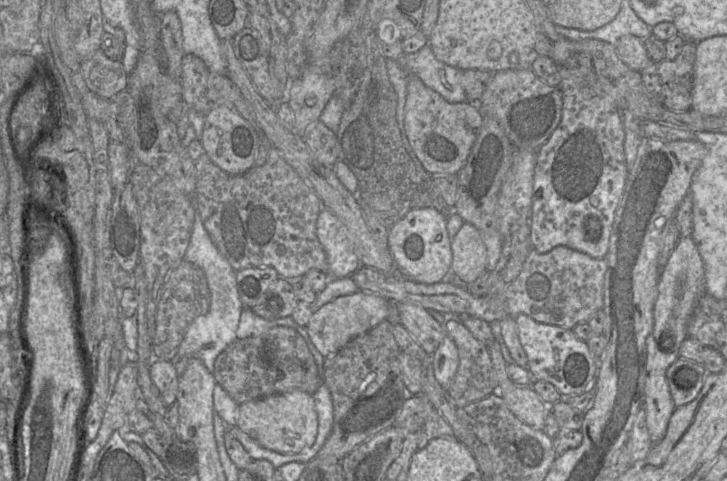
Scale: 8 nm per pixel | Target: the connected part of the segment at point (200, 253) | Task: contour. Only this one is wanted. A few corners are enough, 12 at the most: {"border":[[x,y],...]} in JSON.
{"border":[[195,206],[184,260],[205,274],[209,309],[187,328],[173,365],[192,358],[210,373],[236,340],[244,309],[236,271]]}

